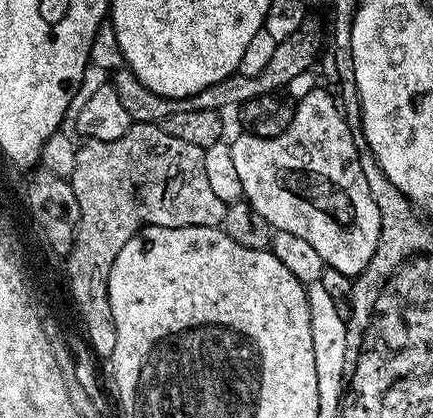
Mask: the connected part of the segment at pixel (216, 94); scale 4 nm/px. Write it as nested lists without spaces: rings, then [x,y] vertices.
[[[127,66],[113,71],[110,80],[115,91],[118,92],[118,98],[122,105],[124,105],[126,112],[132,118],[133,123],[158,124],[170,116],[178,115],[181,112],[223,111],[230,106],[233,106],[233,108],[239,107],[246,100],[253,99],[254,96],[260,96],[260,82],[256,82],[254,75],[241,74],[239,72],[188,98],[166,98],[158,96],[157,93],[150,91],[145,85],[142,85],[138,78],[134,76],[132,70]]]

